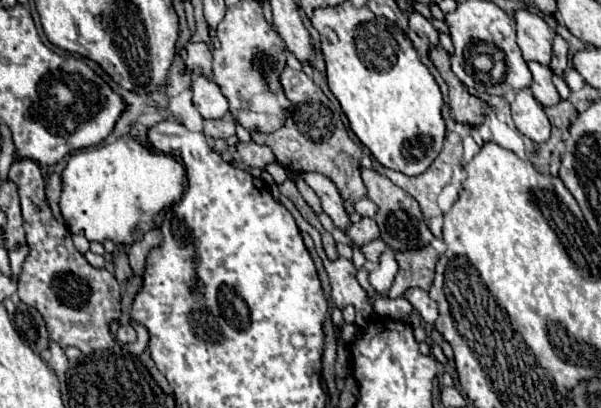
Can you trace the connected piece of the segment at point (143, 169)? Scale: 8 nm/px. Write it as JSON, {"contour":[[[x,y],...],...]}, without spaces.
{"contour":[[[122,137],[122,139],[116,139],[114,143],[110,143],[110,145],[106,145],[106,147],[97,147],[93,146],[90,148],[80,149],[74,152],[74,155],[70,155],[70,159],[68,159],[68,165],[64,167],[64,171],[62,171],[62,195],[60,195],[60,213],[62,213],[62,219],[68,223],[68,227],[70,227],[70,231],[72,233],[80,233],[80,235],[84,235],[88,241],[98,241],[98,243],[102,243],[104,239],[112,239],[114,243],[118,243],[118,245],[132,245],[138,237],[142,237],[142,233],[146,231],[146,229],[154,229],[154,215],[158,213],[158,211],[162,211],[164,207],[170,207],[172,203],[176,203],[180,197],[182,197],[182,191],[184,191],[184,183],[186,183],[186,175],[184,175],[184,169],[182,169],[182,165],[174,159],[174,157],[170,157],[170,155],[164,155],[164,153],[156,153],[156,151],[150,151],[148,147],[144,147],[144,145],[140,145],[136,139],[132,139],[132,137]]]}

